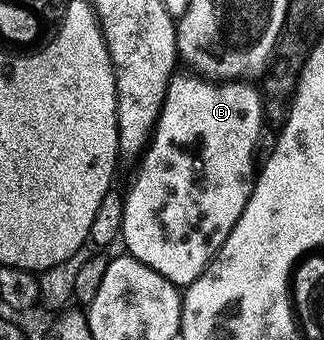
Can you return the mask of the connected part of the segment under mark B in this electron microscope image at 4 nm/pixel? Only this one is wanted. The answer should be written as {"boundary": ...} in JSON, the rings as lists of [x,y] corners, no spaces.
{"boundary":[[[176,71],[171,74],[171,82],[165,95],[165,103],[161,107],[159,122],[155,125],[155,131],[151,134],[151,140],[146,149],[142,150],[143,162],[139,165],[139,170],[135,173],[135,178],[131,181],[131,190],[125,193],[124,219],[121,241],[127,244],[126,252],[132,257],[136,257],[145,267],[157,271],[165,279],[169,279],[176,287],[186,287],[198,280],[207,266],[219,256],[219,248],[227,242],[237,219],[241,219],[241,211],[245,211],[245,203],[249,203],[249,195],[255,186],[257,176],[257,161],[255,165],[255,148],[259,145],[259,132],[265,129],[265,118],[263,116],[263,94],[254,84],[246,80],[218,81],[208,79],[195,71],[182,73]]]}

